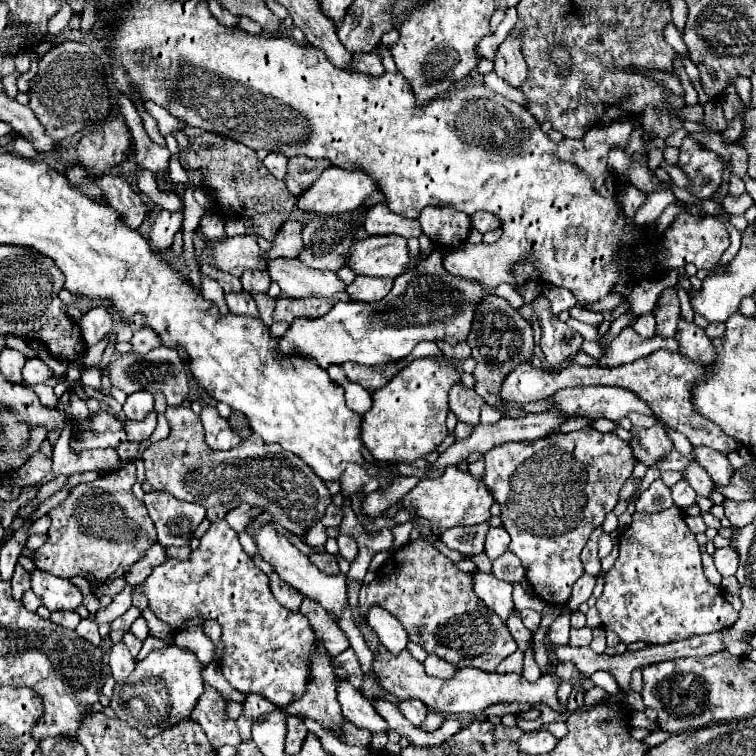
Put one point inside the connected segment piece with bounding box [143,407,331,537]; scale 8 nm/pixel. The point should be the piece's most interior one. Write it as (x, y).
(280, 483)

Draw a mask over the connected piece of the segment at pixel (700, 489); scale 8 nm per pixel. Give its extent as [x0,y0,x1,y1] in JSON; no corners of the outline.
[685,463,715,497]

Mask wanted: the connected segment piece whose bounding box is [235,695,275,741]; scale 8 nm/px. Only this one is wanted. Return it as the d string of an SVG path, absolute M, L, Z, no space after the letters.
M247 695L247 699L243 701L243 713L239 715L239 719L235 721L237 727L239 727L239 733L241 733L241 739L251 739L251 723L265 715L265 713L271 713L275 707L273 703L269 703L265 697L261 695Z

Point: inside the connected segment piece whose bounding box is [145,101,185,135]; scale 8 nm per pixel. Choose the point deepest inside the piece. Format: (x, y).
(167, 124)

